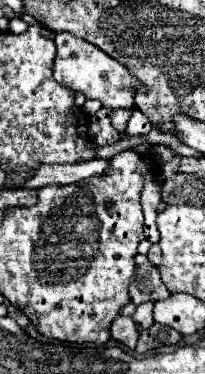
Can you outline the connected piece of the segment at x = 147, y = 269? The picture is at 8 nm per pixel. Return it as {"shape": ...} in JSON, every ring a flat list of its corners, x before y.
{"shape":[[142,263,136,267,134,277,130,281,130,301,134,305,146,301,160,301,166,299,170,293,160,279,160,273,152,263]]}

